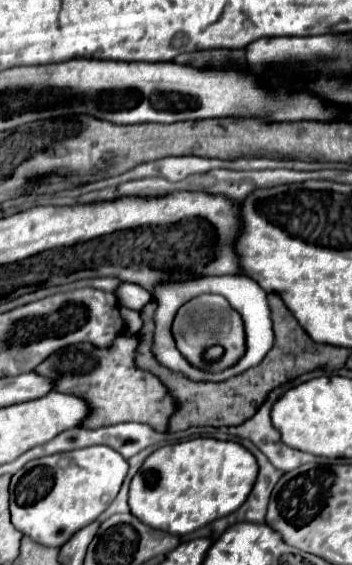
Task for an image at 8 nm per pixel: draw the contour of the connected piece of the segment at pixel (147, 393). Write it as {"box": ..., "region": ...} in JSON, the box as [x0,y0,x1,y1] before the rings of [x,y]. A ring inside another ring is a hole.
{"box":[34,335,176,433],"region":[[[118,335],[114,343],[106,349],[98,349],[90,343],[74,343],[44,359],[34,369],[34,373],[50,379],[54,383],[54,391],[70,393],[86,401],[90,413],[86,415],[80,427],[98,429],[104,425],[136,421],[136,423],[146,423],[154,431],[162,433],[166,431],[168,419],[174,413],[176,405],[168,389],[160,383],[158,377],[134,365],[136,347],[138,347],[136,335]],[[100,361],[102,361],[102,369],[100,369]]]}

